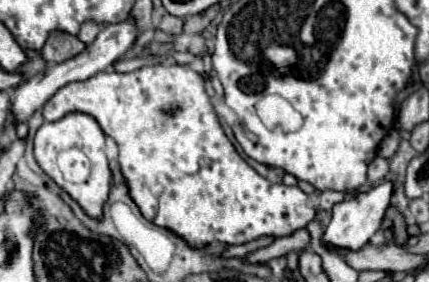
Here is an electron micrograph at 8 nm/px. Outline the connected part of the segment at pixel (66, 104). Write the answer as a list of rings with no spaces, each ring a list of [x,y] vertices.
[[[171,63],[141,67],[133,73],[97,73],[87,81],[67,83],[61,87],[43,105],[41,113],[45,121],[57,121],[73,111],[83,111],[95,117],[103,133],[117,141],[123,177],[143,217],[159,227],[175,231],[193,247],[203,247],[213,241],[243,245],[261,235],[283,237],[307,227],[315,217],[315,209],[307,207],[307,195],[299,187],[271,183],[239,157],[217,121],[203,87],[203,77],[187,65]]]

